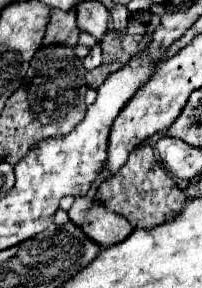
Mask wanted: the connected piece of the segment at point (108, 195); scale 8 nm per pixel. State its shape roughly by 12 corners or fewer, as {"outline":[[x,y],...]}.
{"outline":[[151,146],[129,154],[97,198],[151,230],[185,206]]}

